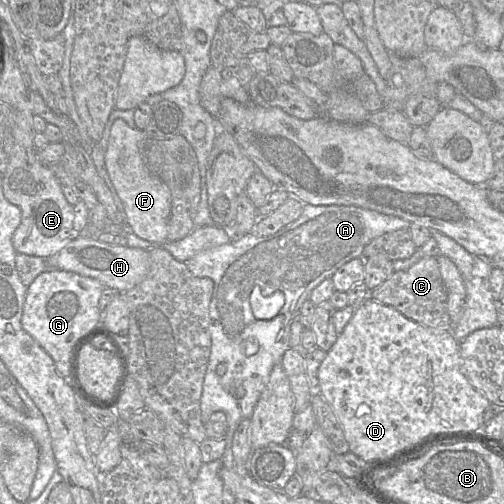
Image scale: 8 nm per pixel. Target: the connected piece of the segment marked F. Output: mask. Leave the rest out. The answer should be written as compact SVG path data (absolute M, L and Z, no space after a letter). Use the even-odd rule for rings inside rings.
M122 119L114 120L104 153L105 166L122 202L126 226L141 239L161 245L167 241L168 236L171 192L167 184L153 175L145 165L143 143L146 139L145 131L129 127Z

